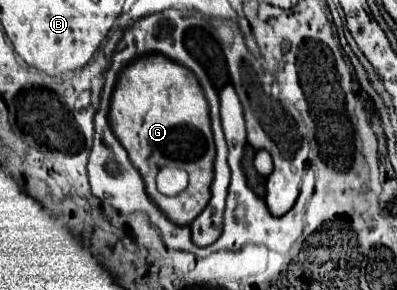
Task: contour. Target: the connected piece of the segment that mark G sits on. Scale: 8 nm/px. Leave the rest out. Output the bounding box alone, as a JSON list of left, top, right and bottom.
[109,56,215,224]

